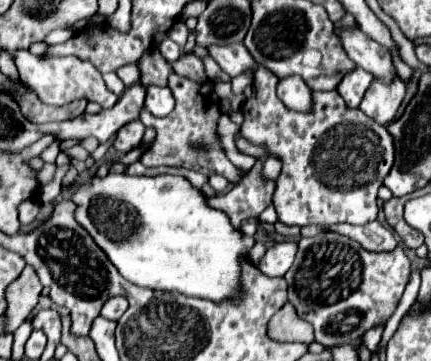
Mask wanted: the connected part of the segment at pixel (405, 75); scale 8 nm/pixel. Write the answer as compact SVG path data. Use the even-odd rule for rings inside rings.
M393 48L391 50L393 64L396 68L397 75L405 82L407 85L410 79L414 75L414 70L410 68L404 61L401 60L401 57L398 52L398 48Z

